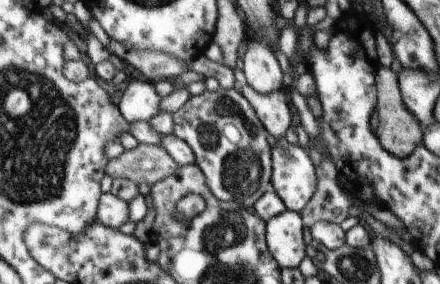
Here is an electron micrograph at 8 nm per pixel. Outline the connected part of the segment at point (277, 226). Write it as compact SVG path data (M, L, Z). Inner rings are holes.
M287 209L281 215L273 217L271 221L266 221L266 241L271 255L278 260L281 267L297 268L301 259L305 257L303 243L305 221L301 221L301 217L299 213Z

